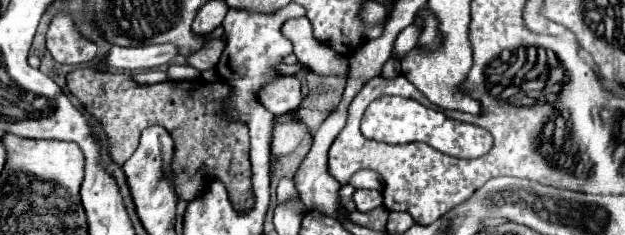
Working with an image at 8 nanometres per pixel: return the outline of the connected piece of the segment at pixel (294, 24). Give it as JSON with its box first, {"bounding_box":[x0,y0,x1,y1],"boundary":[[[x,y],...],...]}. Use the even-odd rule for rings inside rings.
{"bounding_box":[282,17,348,75],"boundary":[[[308,17],[288,19],[282,33],[292,41],[298,61],[306,63],[312,71],[320,75],[348,75],[348,59],[314,37]]]}

